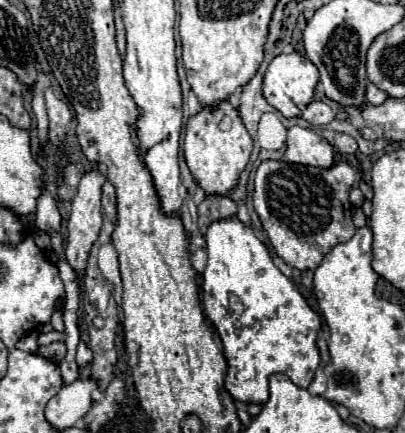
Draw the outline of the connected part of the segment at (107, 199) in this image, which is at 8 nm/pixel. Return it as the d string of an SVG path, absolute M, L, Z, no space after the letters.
M108 180L102 186L102 208L104 208L104 214L112 222L116 222L116 194L114 194L114 186Z

